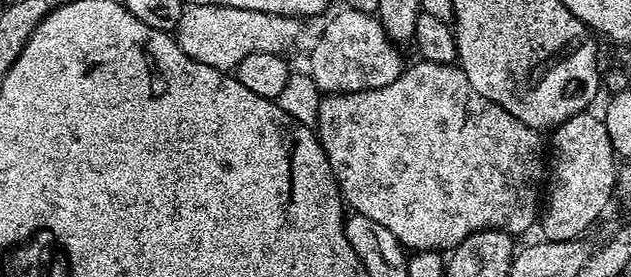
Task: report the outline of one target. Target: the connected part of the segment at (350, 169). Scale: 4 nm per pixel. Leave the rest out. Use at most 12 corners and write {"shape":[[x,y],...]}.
{"shape":[[423,59],[320,98],[347,208],[408,251],[538,221],[546,145]]}

